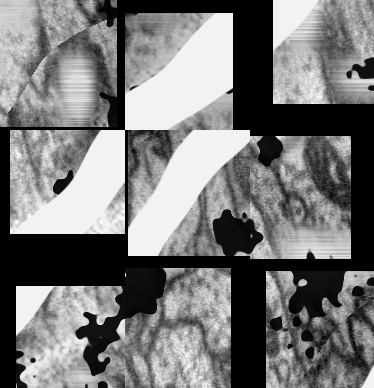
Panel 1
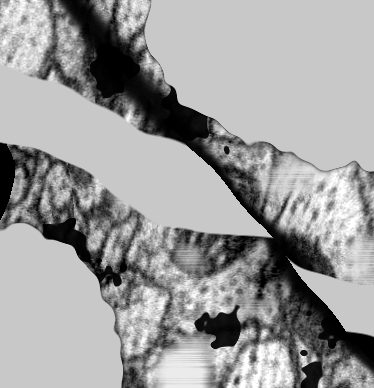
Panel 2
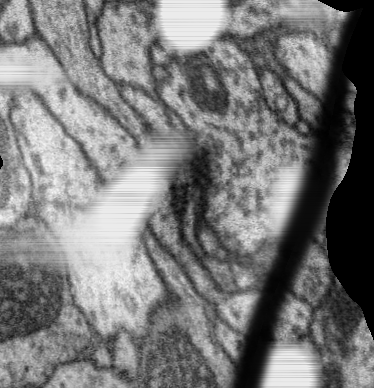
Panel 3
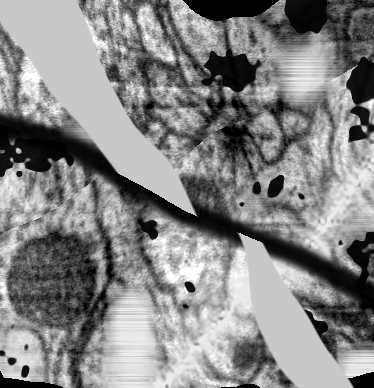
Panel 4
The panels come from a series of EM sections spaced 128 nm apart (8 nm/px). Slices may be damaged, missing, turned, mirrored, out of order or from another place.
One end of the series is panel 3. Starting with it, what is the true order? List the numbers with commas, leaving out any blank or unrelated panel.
3, 1, 4, 2

